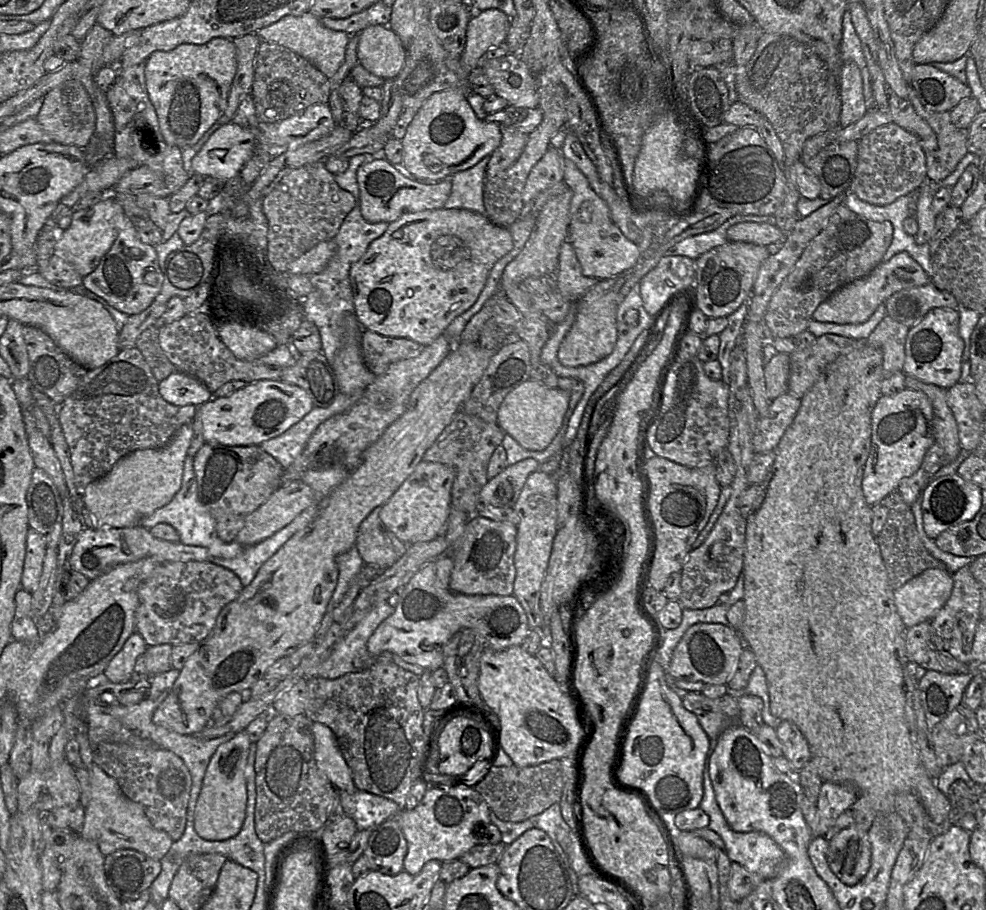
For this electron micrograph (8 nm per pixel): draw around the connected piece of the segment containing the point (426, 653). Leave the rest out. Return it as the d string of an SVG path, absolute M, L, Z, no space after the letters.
M434 562L424 565L404 586L393 614L385 619L367 640L367 650L372 655L384 651L397 654L405 662L419 665L425 670L434 671L443 666L443 647L459 630L471 628L477 630L486 639L486 648L501 651L511 646L520 646L531 630L527 616L518 600L513 596L498 595L462 595L440 587L435 575Z

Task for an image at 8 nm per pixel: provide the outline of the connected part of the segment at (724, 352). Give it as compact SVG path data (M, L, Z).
M743 303L735 312L727 317L727 327L718 335L720 347L717 361L722 367L722 381L729 386L730 382L730 353L740 344L740 336L748 317L748 303Z

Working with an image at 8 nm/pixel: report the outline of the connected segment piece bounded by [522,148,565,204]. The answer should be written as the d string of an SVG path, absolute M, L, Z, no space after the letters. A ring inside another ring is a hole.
M549 148L541 160L533 167L526 180L522 201L527 204L542 191L563 181L564 156L561 149Z

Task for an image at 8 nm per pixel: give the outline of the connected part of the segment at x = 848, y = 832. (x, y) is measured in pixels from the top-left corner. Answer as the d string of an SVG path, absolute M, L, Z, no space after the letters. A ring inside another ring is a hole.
M856 827L841 830L829 841L827 862L844 884L854 886L859 883L871 865L868 832Z

